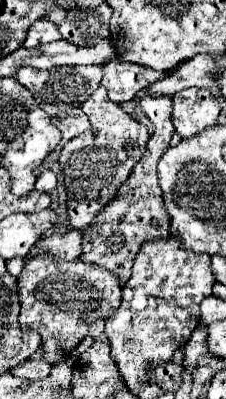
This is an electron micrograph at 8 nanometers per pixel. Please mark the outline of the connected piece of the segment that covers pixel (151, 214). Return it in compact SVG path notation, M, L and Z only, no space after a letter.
M143 91L139 105L143 113L149 117L149 121L155 125L155 131L147 141L143 157L133 167L133 173L129 175L125 185L121 185L121 189L117 191L117 197L105 209L101 209L101 213L97 213L97 219L93 219L93 225L89 225L89 229L83 229L85 243L81 251L81 261L89 261L99 267L105 267L107 271L115 273L123 283L127 283L131 277L133 259L139 247L149 239L169 237L169 213L163 201L155 199L153 193L157 191L157 197L161 197L159 193L161 189L157 181L157 161L169 149L171 135L175 133L175 127L171 123L171 99L169 97L149 97Z

